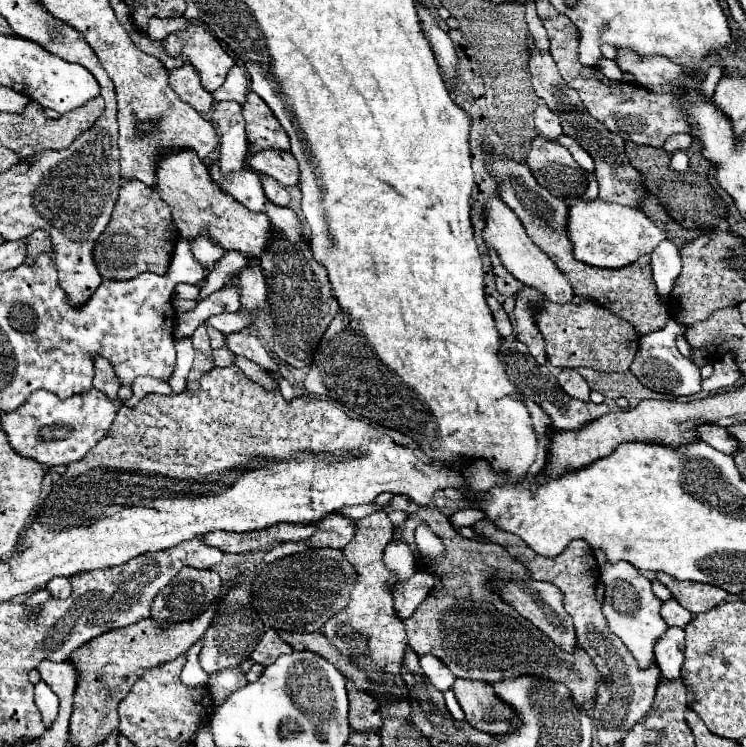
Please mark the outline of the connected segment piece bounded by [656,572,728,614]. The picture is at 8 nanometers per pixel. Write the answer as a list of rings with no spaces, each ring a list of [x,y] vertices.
[[[664,572],[656,574],[658,582],[664,584],[672,596],[692,614],[702,614],[708,612],[710,608],[718,606],[728,598],[728,592],[724,592],[718,586],[712,584],[700,584],[700,582],[680,582]]]

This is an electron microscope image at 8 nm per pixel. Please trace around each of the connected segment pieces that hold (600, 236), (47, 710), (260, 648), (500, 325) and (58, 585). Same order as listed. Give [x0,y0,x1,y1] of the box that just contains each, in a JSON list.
[[568,200,666,268],[36,682,60,726],[252,628,292,666],[488,296,512,338],[46,578,72,598]]

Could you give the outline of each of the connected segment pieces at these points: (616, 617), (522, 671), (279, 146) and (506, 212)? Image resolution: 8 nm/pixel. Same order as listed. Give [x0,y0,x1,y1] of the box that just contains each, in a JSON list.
[[596,550,668,670],[402,508,602,708],[242,92,290,154],[482,198,574,304]]

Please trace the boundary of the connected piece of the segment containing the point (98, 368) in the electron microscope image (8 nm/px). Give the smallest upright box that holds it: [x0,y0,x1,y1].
[94,358,118,400]

